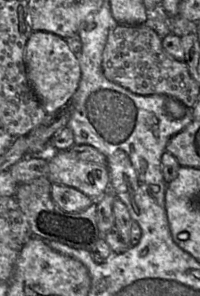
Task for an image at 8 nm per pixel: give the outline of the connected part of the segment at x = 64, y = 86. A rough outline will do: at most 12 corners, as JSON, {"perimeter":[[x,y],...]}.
{"perimeter":[[33,31],[24,62],[47,114],[70,103],[81,68],[66,39]]}

